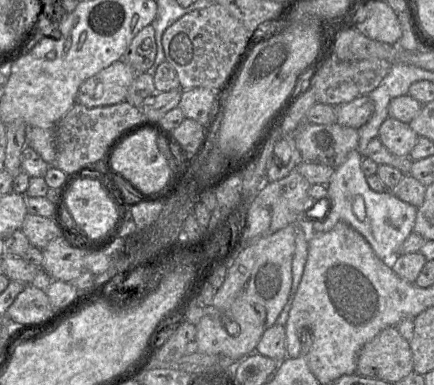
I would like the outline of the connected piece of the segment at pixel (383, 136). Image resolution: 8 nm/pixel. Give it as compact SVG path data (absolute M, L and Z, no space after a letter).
M388 117L380 126L378 138L387 150L396 156L408 156L417 143L418 135L409 126Z

